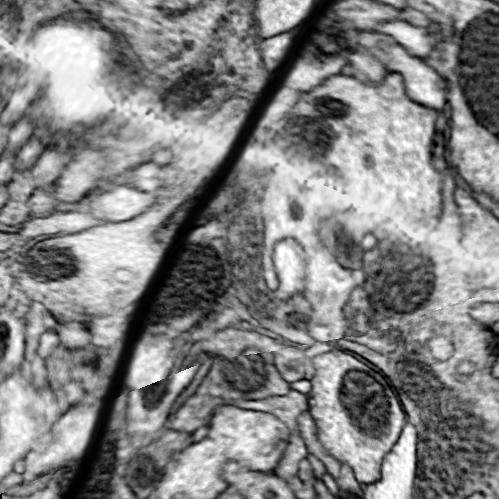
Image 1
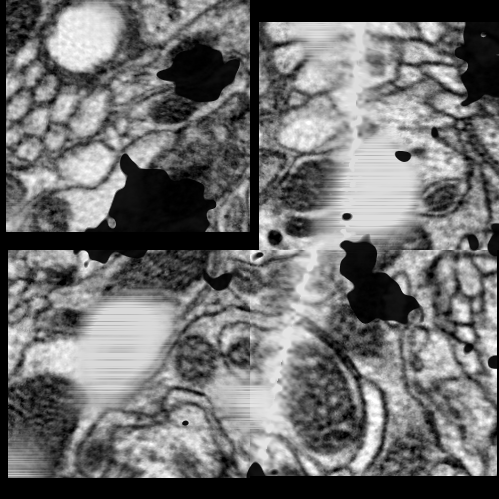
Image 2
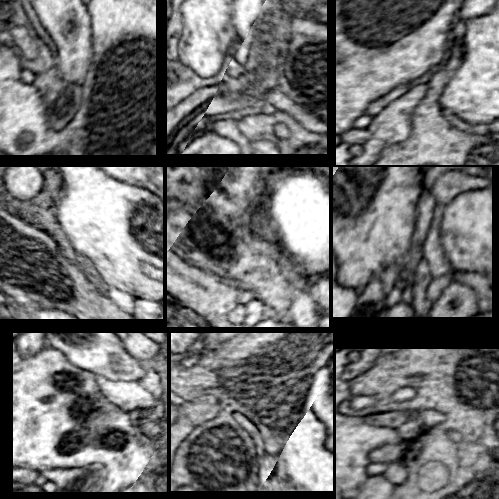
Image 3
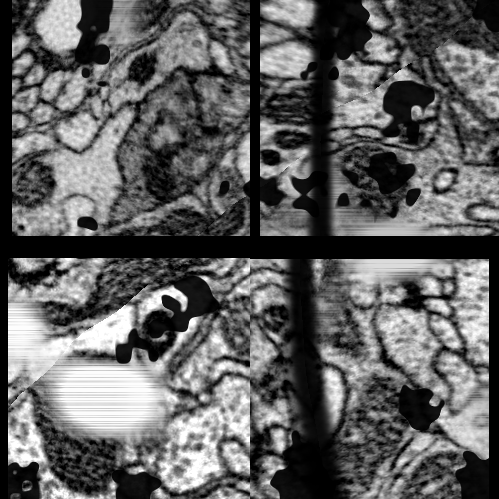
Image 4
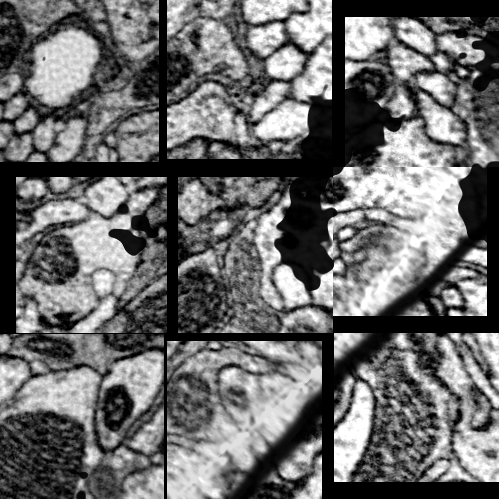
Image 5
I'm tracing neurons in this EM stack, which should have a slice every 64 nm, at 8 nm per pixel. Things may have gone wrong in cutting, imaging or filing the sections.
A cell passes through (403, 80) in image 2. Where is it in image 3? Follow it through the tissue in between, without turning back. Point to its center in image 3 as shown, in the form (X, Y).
(31, 341)

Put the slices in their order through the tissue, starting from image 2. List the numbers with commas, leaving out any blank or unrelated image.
2, 4, 5, 1, 3

